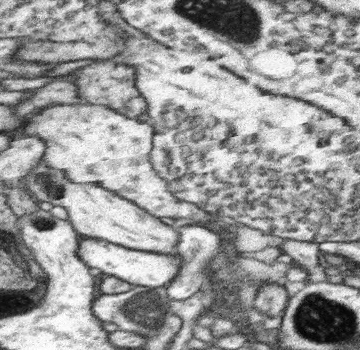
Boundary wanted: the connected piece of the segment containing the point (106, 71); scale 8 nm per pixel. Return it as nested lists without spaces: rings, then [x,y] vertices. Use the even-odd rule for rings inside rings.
[[[93,60],[90,64],[75,70],[79,96],[89,103],[104,105],[121,112],[123,115],[137,117],[140,113],[146,113],[147,103],[143,95],[135,87],[135,69],[131,66],[115,63],[113,60]]]

